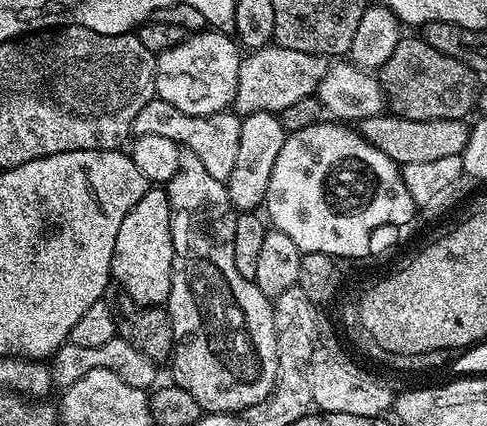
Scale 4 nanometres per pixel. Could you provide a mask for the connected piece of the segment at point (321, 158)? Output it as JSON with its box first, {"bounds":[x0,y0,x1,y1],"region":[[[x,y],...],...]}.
{"bounds":[264,121,411,254],"region":[[[311,121],[308,129],[300,129],[287,134],[284,145],[280,149],[279,155],[276,156],[276,165],[272,165],[272,181],[268,181],[268,193],[266,194],[264,211],[268,219],[268,214],[270,214],[271,220],[269,219],[269,222],[272,224],[273,230],[292,237],[292,241],[296,241],[296,245],[303,253],[334,251],[338,254],[361,254],[366,251],[367,235],[371,227],[377,226],[378,223],[402,223],[402,220],[410,219],[411,203],[408,189],[402,181],[402,168],[399,164],[394,163],[392,157],[386,156],[376,145],[370,144],[353,126],[347,125],[342,121],[326,122],[330,123]]]}

